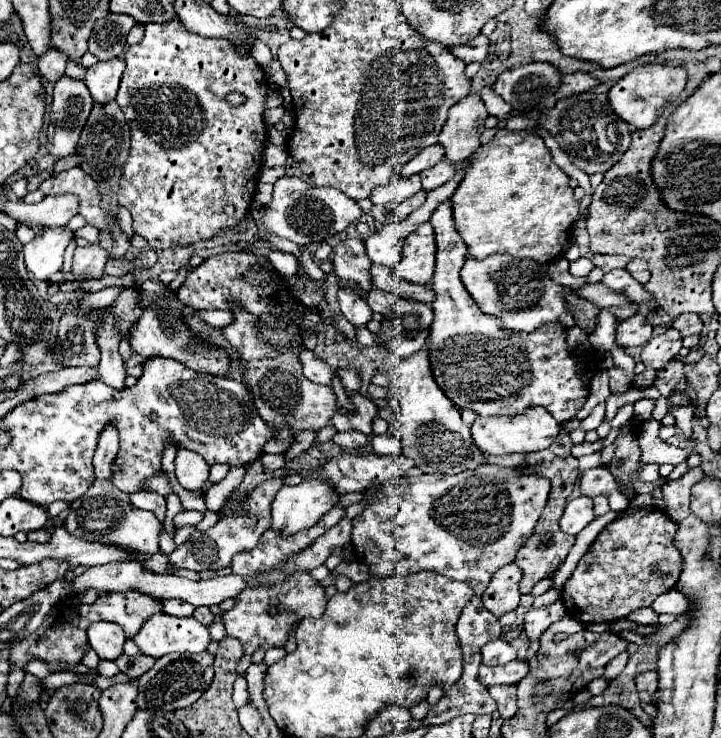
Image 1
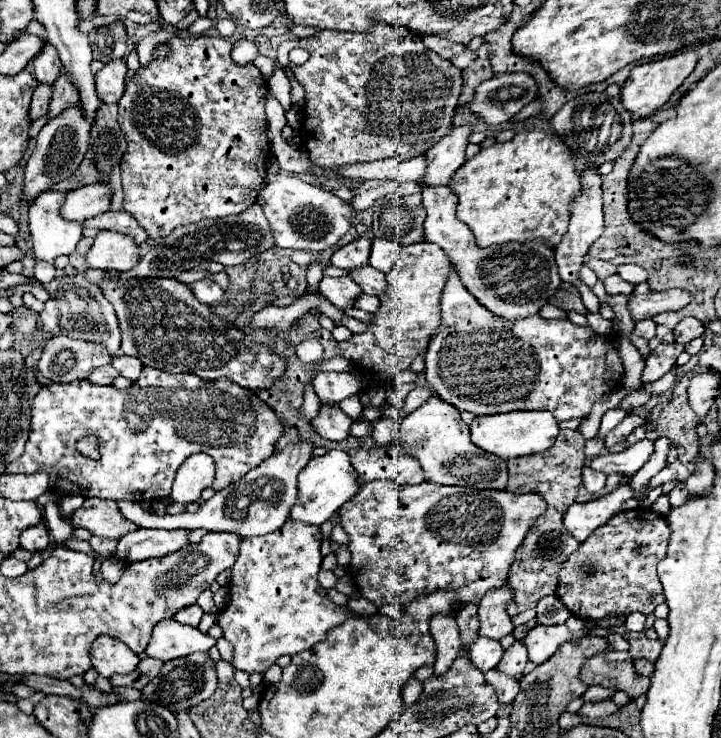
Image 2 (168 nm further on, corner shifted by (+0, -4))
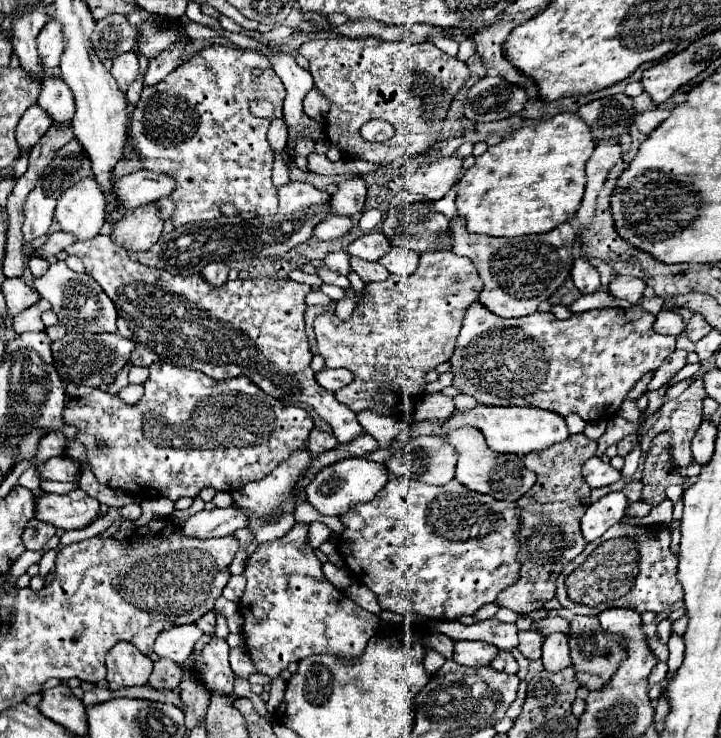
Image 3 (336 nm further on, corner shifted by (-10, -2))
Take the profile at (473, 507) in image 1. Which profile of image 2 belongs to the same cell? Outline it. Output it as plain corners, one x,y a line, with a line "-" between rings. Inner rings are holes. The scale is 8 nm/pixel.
372,481
360,485
358,493
348,499
338,511
342,527
348,533
348,549
352,555
350,571
362,597
376,607
388,603
408,603
412,597
430,593
434,589
458,589
458,601
480,603
488,589
500,587
508,579
508,569
514,561
516,549
522,545
528,529
544,513
546,501
538,493
510,493
494,489
474,489
458,485
396,485
394,481

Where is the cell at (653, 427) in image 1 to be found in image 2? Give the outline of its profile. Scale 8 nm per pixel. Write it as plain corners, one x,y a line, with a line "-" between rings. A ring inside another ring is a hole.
624,483
600,499
594,499
588,503
572,503
564,515
566,531
574,539
584,541
592,531
608,523
622,509
622,503
632,495
634,491
630,483

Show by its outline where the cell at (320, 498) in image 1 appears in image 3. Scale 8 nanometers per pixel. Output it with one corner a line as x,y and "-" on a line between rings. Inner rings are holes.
344,459
334,465
324,467
306,489
306,499
312,503
312,507
322,515
344,515
350,507
358,503
368,503
374,499
374,495
386,485
388,471
384,463
374,463
368,459

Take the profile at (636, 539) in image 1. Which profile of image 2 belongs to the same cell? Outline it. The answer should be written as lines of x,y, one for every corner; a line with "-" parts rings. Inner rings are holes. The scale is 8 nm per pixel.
642,507
620,511
606,525
598,527
592,537
568,557
558,575
556,595
572,615
584,621
626,617
634,611
650,615
660,603
664,603
656,565
666,557
668,539
670,529
660,513

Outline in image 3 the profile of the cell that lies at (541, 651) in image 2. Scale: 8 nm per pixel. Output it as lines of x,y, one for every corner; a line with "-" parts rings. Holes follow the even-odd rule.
552,633
546,637
542,647
542,663
546,671
558,673
570,665
570,647
568,637
564,633

